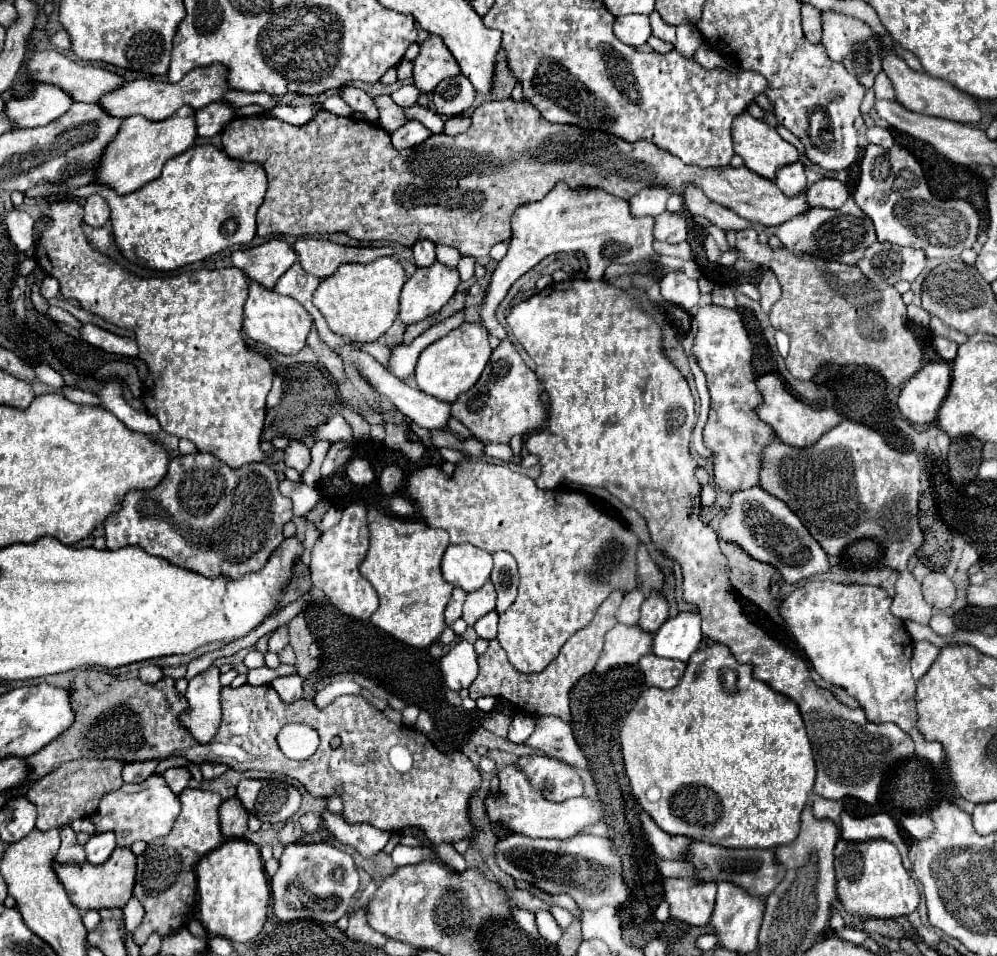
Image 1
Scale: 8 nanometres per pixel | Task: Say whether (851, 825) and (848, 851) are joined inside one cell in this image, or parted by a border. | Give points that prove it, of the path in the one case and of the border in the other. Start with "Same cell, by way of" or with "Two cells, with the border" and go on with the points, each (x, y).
Two cells, with the border (840, 836), (844, 840), (856, 842), (865, 842), (866, 840), (876, 838), (889, 840), (899, 850), (902, 864), (910, 871)

